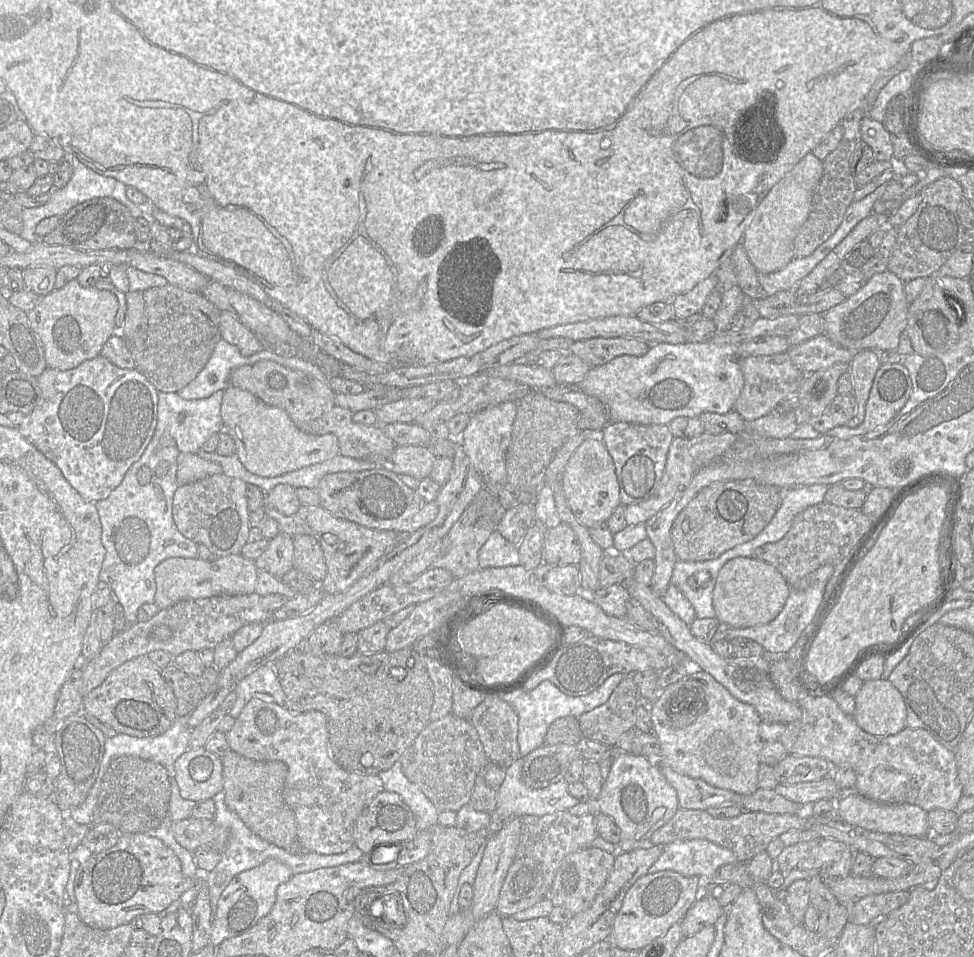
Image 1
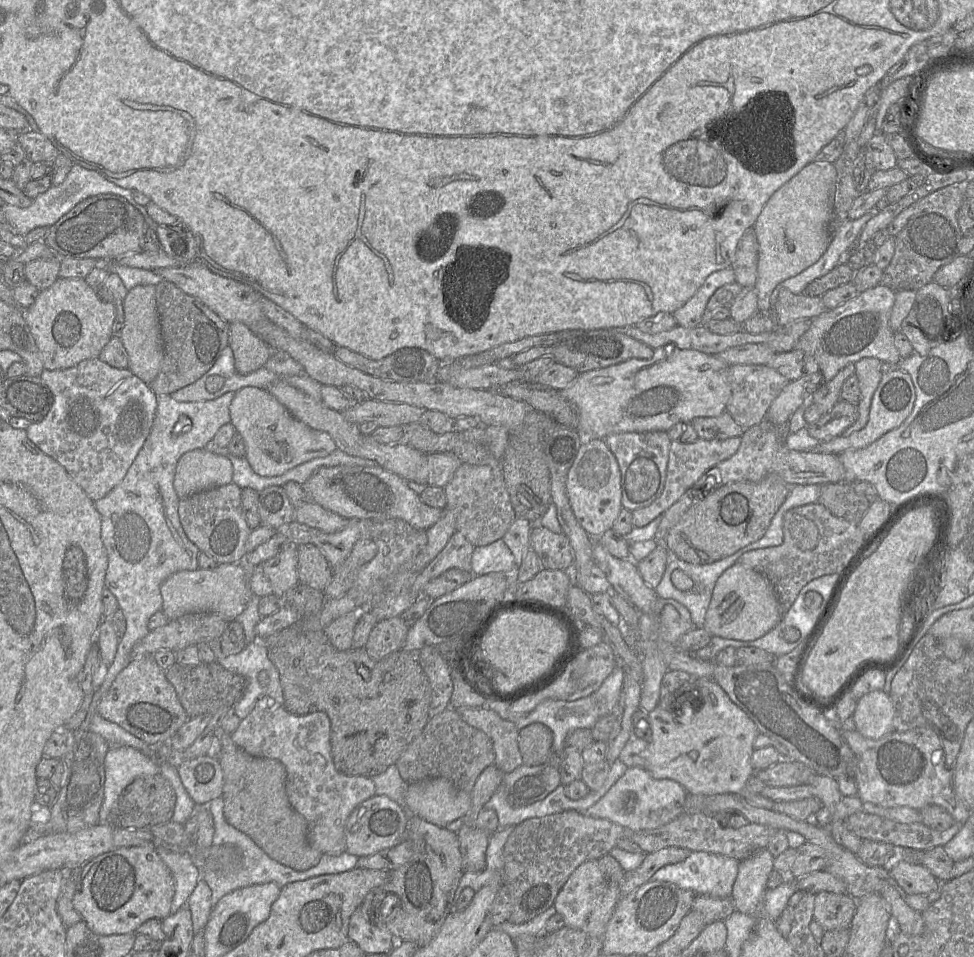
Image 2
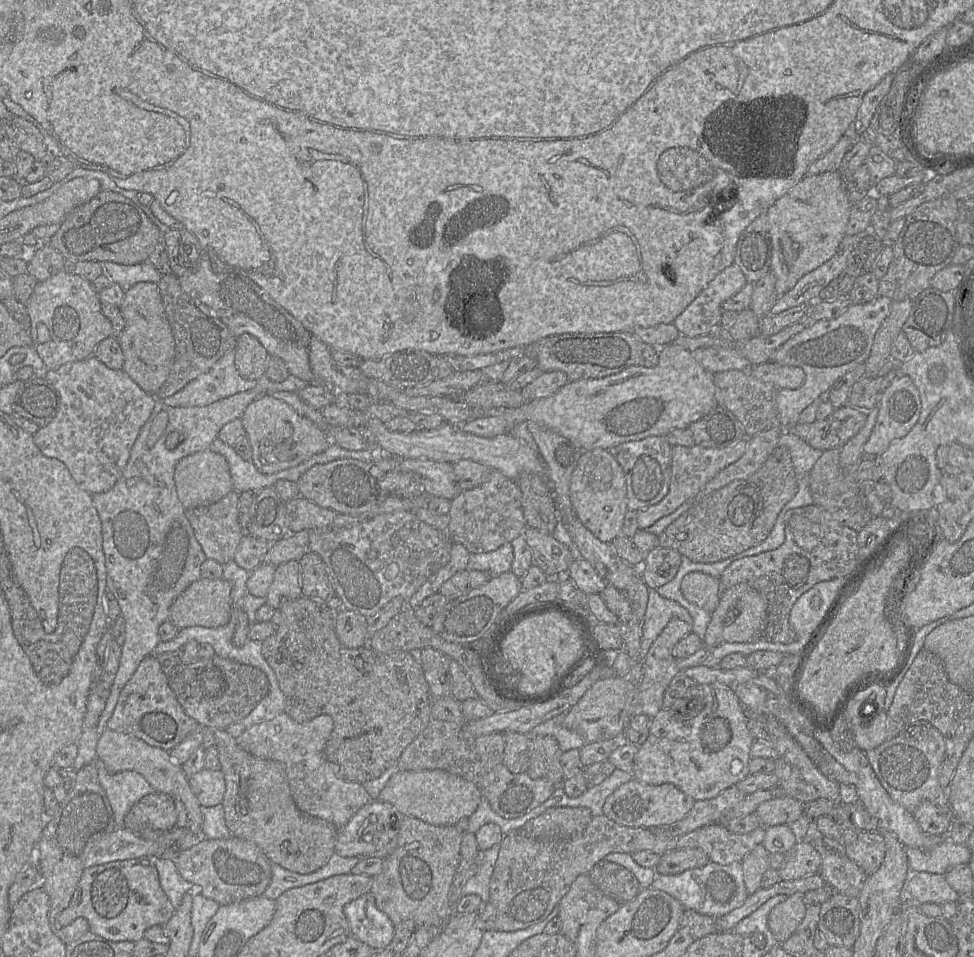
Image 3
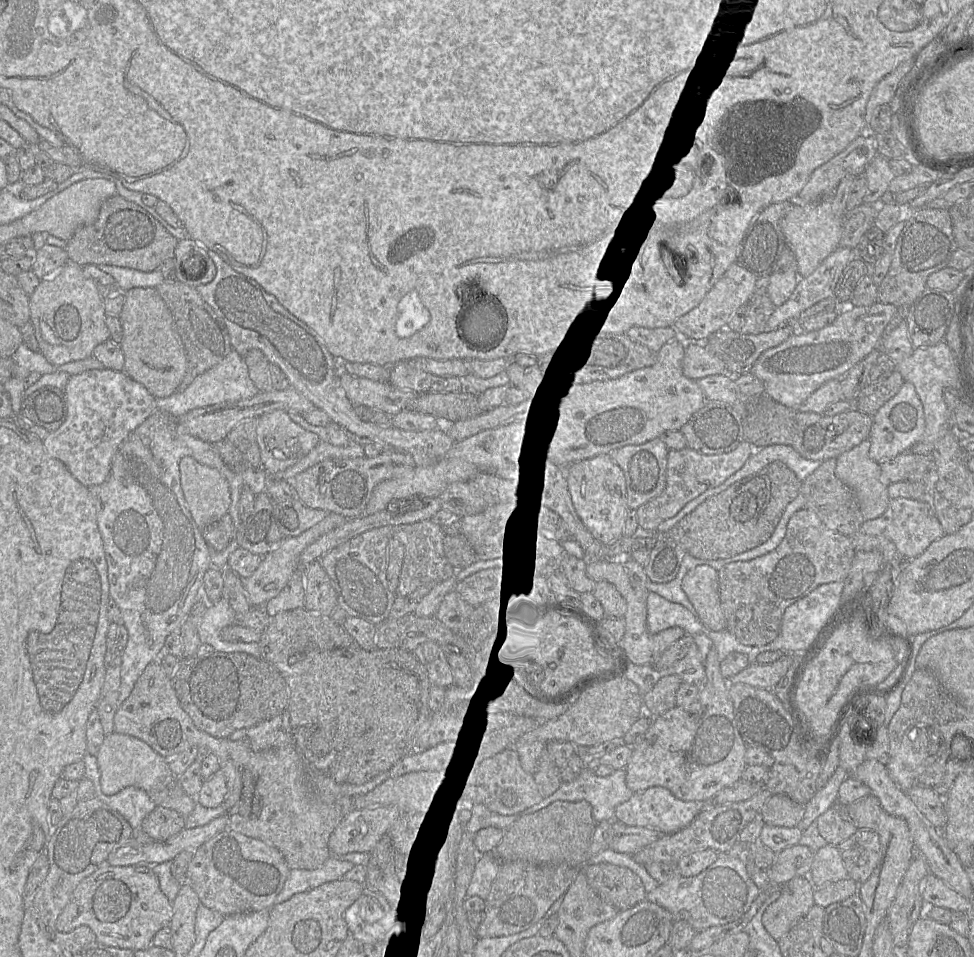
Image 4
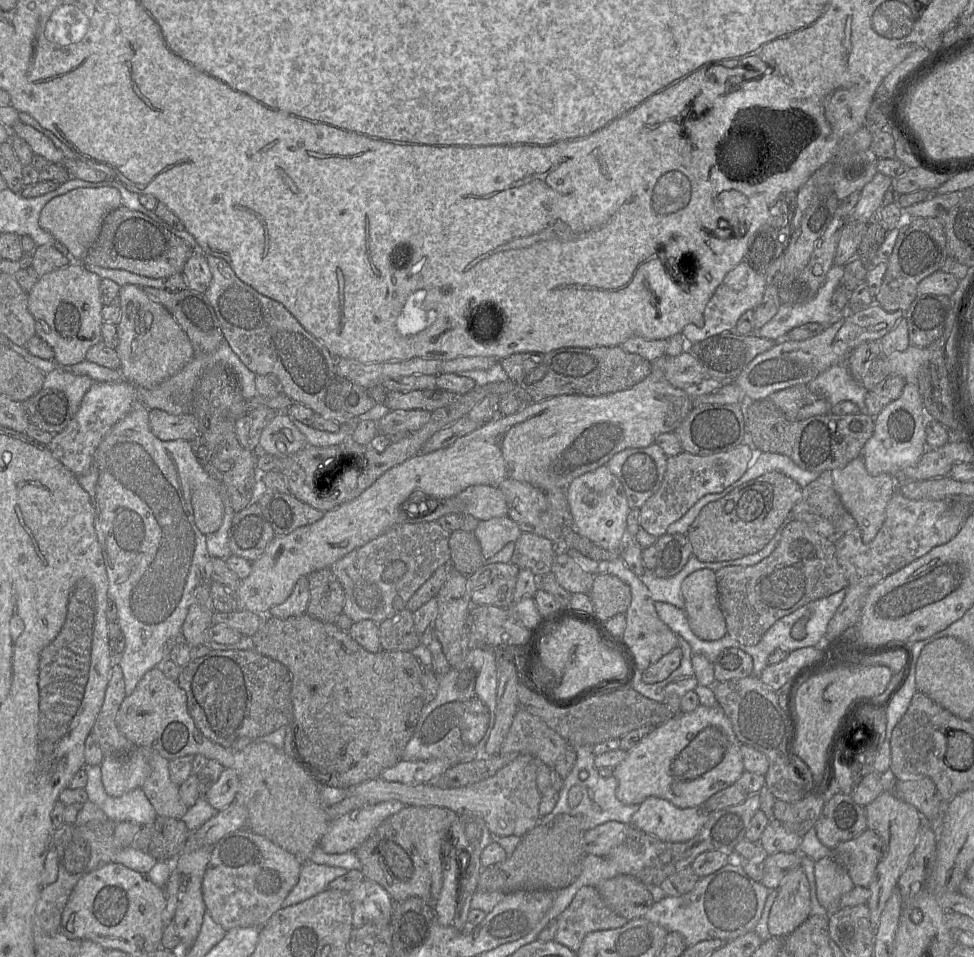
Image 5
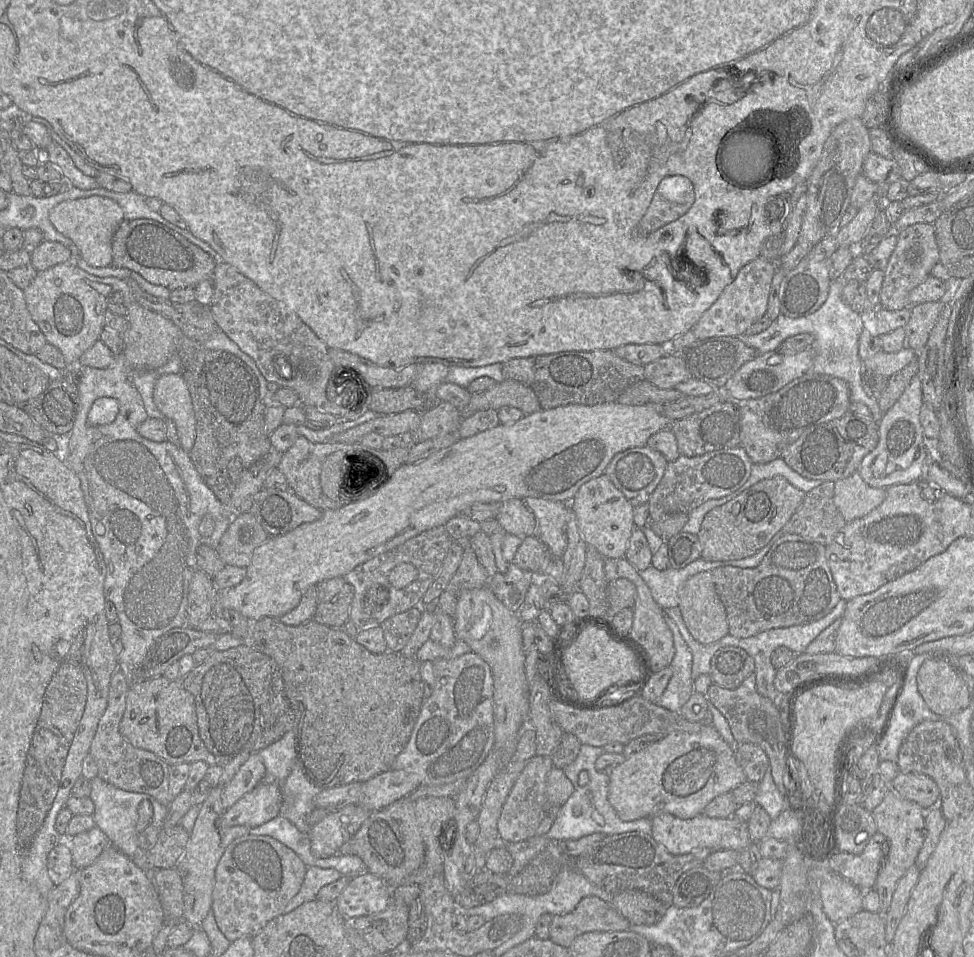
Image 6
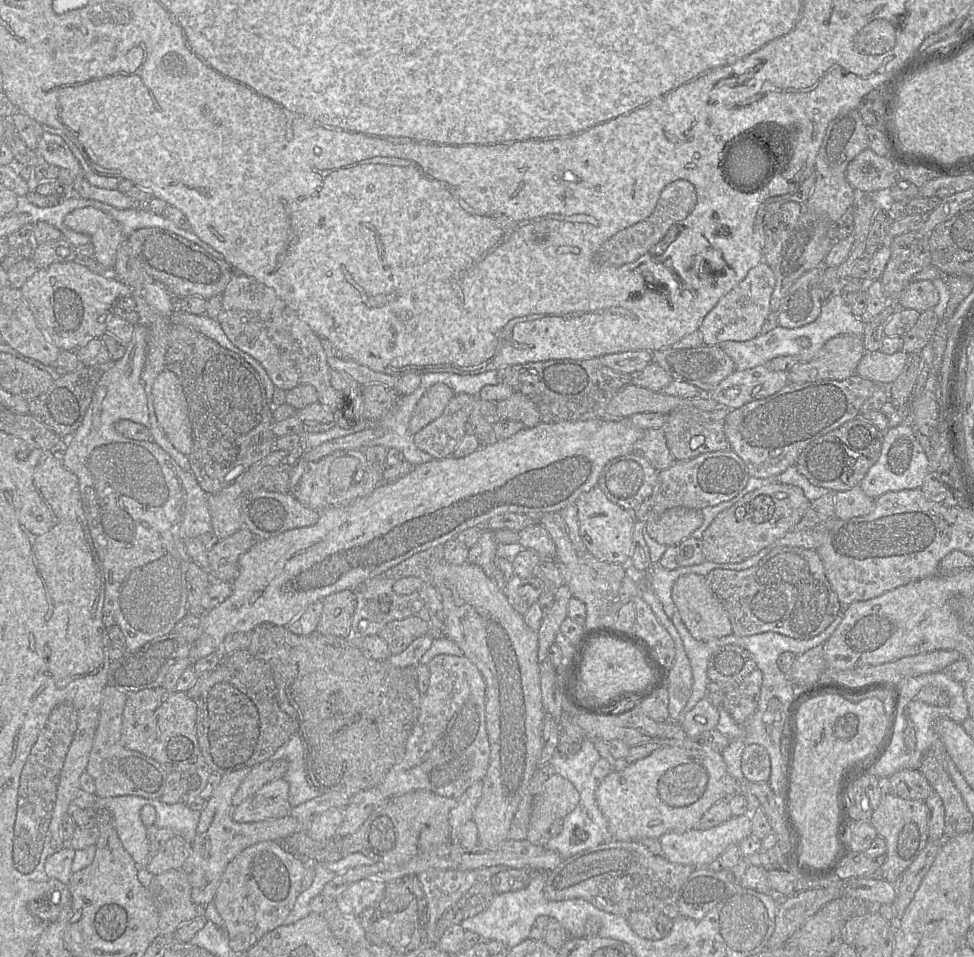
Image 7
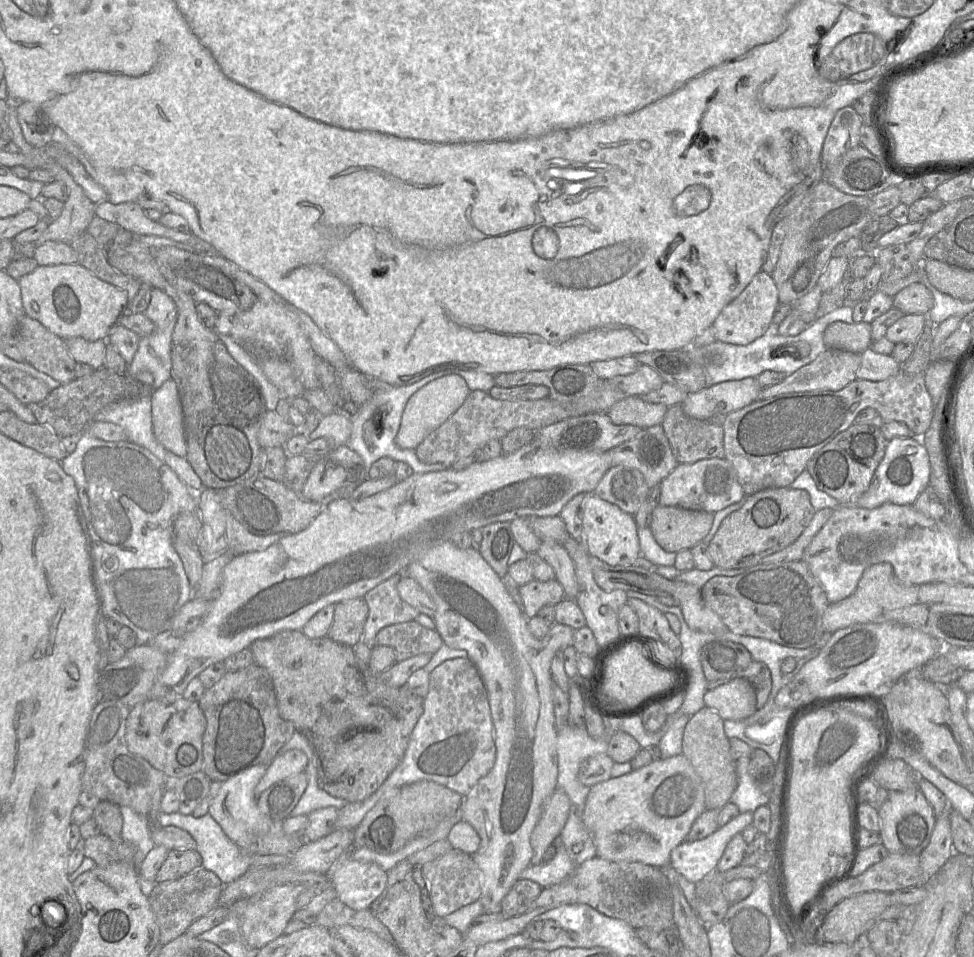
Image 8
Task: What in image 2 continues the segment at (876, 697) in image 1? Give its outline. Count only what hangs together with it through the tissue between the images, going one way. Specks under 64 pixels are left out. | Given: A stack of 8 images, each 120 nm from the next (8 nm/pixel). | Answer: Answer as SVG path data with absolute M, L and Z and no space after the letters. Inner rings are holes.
M882 690L867 693L857 700L853 714L855 729L862 736L879 739L894 731L895 708L890 695Z

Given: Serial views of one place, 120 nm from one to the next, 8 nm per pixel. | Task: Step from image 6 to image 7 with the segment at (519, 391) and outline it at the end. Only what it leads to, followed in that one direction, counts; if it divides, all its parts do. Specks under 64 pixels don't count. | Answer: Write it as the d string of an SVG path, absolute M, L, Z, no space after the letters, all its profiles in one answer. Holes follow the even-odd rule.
M515 391L509 398L496 402L498 419L522 422L525 428L532 428L542 422L538 406L526 395Z

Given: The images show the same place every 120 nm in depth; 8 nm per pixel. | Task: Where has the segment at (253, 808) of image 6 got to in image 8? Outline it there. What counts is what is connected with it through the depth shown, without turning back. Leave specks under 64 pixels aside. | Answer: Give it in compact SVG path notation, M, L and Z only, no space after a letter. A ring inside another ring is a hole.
M305 771L276 782L256 799L260 812L273 822L284 821L296 807L308 784Z

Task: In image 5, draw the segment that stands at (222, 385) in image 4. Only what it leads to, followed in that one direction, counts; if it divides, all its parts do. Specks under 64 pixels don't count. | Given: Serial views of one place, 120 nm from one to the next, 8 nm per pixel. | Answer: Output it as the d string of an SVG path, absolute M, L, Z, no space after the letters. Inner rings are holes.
M224 340L220 346L211 353L194 354L193 358L176 374L153 388L137 387L138 399L150 410L160 409L173 415L178 415L191 411L191 403L194 389L203 374L204 370L215 364L226 364L230 366L238 375L243 397L249 401L257 396L255 385L256 374L252 372L240 360L232 350L229 343Z

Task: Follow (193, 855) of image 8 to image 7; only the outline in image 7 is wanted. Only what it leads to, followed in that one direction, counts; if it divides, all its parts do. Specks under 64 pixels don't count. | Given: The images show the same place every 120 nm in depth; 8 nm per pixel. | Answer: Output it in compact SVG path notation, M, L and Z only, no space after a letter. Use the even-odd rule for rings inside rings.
M174 835L165 845L149 858L146 865L148 872L155 876L169 870L181 869L191 844L180 835Z

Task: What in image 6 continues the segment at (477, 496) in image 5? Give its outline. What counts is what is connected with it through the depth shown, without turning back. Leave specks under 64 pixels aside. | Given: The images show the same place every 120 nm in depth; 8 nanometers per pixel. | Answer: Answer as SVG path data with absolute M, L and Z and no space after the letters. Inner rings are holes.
M511 498L500 503L496 520L506 534L525 538L536 533L536 520L522 499Z

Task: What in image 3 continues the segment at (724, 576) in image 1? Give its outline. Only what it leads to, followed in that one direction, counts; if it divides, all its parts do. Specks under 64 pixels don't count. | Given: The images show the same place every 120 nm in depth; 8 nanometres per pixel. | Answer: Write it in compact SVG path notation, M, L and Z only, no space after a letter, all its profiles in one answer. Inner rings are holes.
M737 584L723 590L717 608L704 635L704 646L714 648L724 643L748 643L760 638L767 624L767 603L747 584Z

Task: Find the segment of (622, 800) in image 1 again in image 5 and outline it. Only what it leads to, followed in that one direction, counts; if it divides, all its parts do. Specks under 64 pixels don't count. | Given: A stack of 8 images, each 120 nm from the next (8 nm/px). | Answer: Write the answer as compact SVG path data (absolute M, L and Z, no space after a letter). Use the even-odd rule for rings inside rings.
M651 796L639 805L630 825L664 842L682 843L697 835L709 813L705 805L679 808L665 799Z

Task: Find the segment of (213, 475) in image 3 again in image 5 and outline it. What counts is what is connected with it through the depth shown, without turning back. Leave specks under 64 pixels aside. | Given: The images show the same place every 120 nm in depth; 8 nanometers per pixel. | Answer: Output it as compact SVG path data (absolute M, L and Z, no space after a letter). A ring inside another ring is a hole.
M198 488L191 497L195 524L204 534L216 531L223 519L223 502L217 489Z

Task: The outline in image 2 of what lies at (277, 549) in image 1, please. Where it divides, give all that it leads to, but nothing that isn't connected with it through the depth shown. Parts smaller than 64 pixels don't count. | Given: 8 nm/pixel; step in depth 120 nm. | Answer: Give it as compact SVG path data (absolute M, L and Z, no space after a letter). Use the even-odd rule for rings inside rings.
M289 543L277 555L259 564L272 586L272 594L283 597L299 583L297 574L298 552L296 545Z

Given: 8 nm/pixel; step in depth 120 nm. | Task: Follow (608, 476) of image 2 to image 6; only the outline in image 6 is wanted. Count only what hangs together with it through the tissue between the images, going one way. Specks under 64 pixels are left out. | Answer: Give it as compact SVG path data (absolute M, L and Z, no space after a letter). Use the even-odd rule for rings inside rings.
M605 474L584 483L570 500L569 507L574 512L578 529L591 550L605 559L618 560L625 557L629 539L635 528L634 507Z

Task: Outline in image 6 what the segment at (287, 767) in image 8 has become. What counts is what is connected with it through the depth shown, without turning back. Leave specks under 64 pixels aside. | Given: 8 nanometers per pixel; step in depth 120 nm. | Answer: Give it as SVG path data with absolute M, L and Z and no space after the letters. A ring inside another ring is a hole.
M251 754L241 765L231 781L224 787L222 805L225 809L233 806L242 796L266 781L266 767L258 754Z

